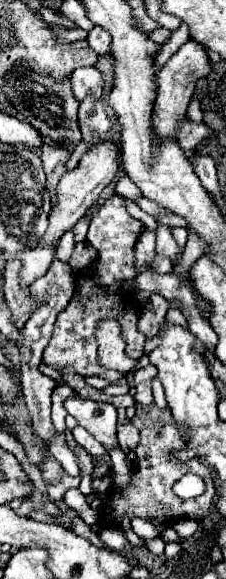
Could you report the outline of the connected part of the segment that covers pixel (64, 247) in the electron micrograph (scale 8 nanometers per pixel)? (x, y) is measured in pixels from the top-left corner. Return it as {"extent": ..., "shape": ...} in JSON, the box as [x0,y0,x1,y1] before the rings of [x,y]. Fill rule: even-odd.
{"extent":[56,232,74,263],"shape":[[[66,232],[60,239],[56,252],[56,257],[62,262],[66,263],[67,259],[71,258],[74,244],[74,234],[72,232]]]}

